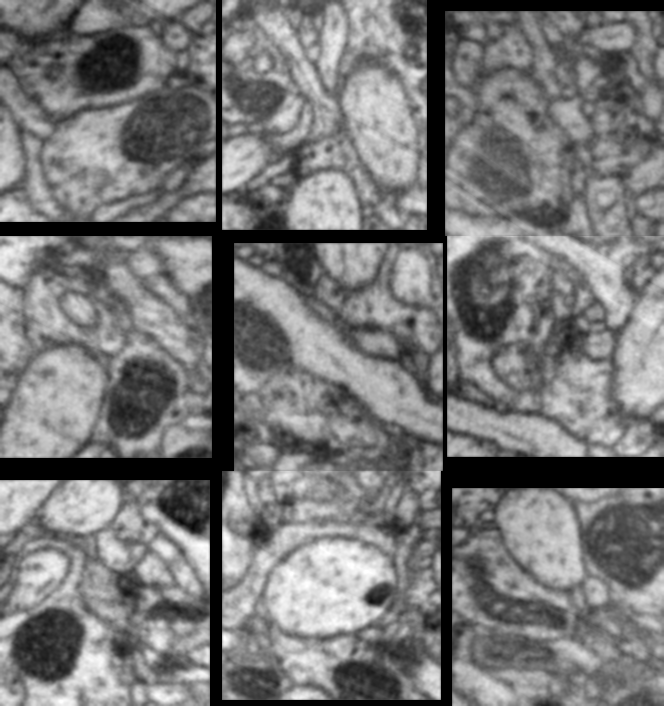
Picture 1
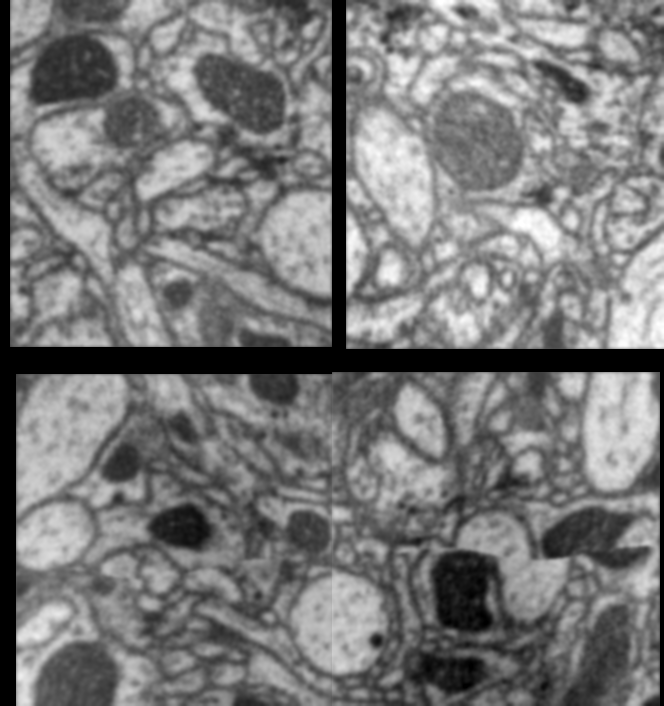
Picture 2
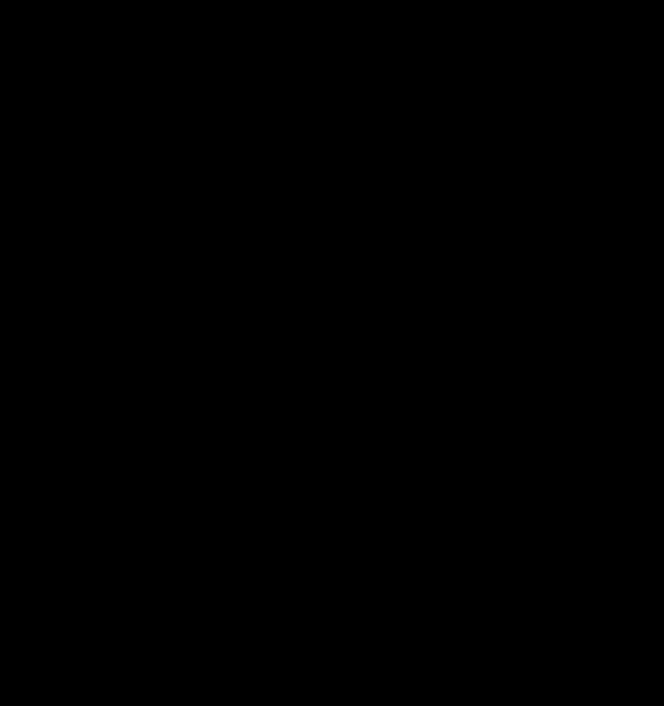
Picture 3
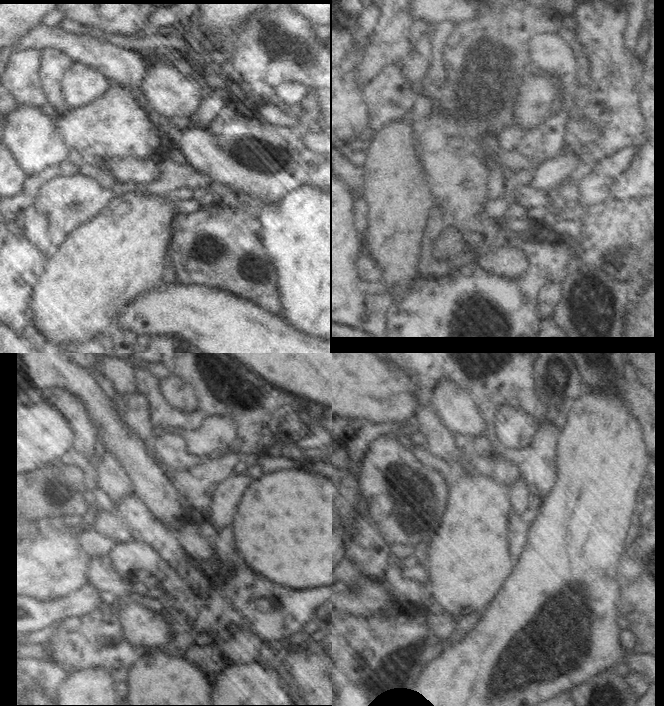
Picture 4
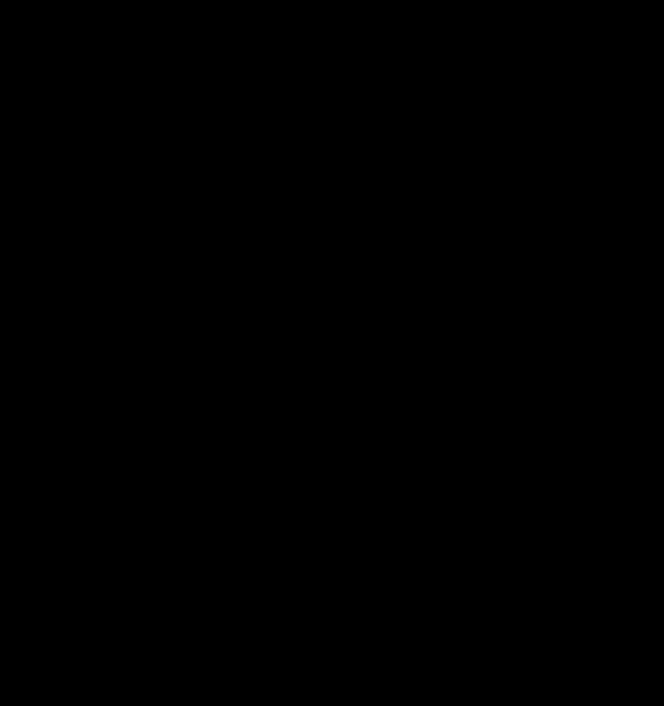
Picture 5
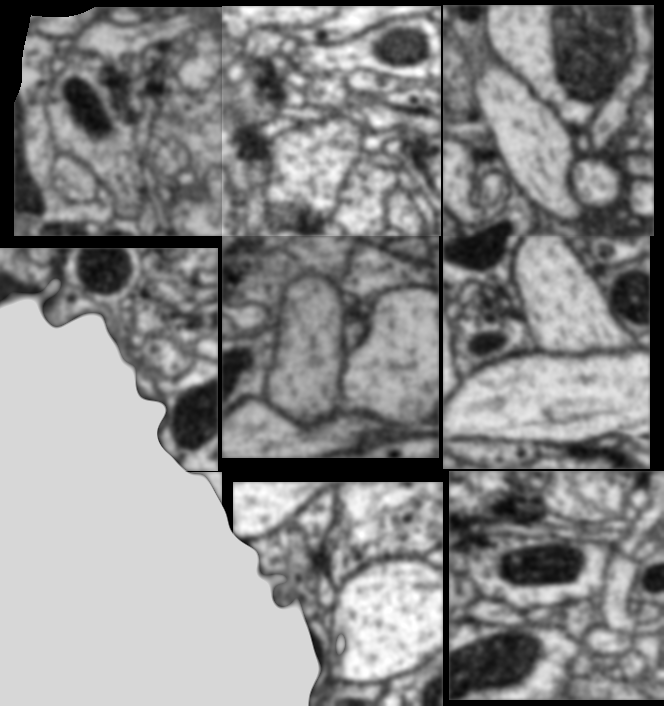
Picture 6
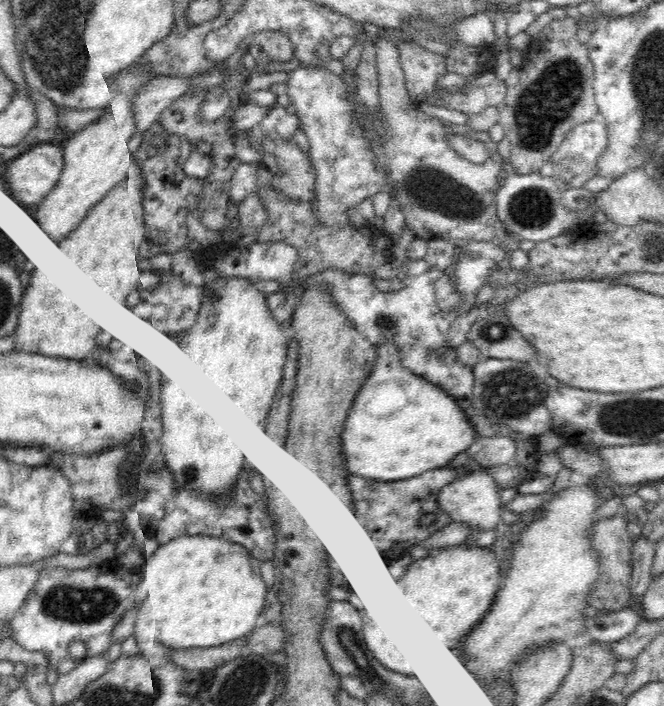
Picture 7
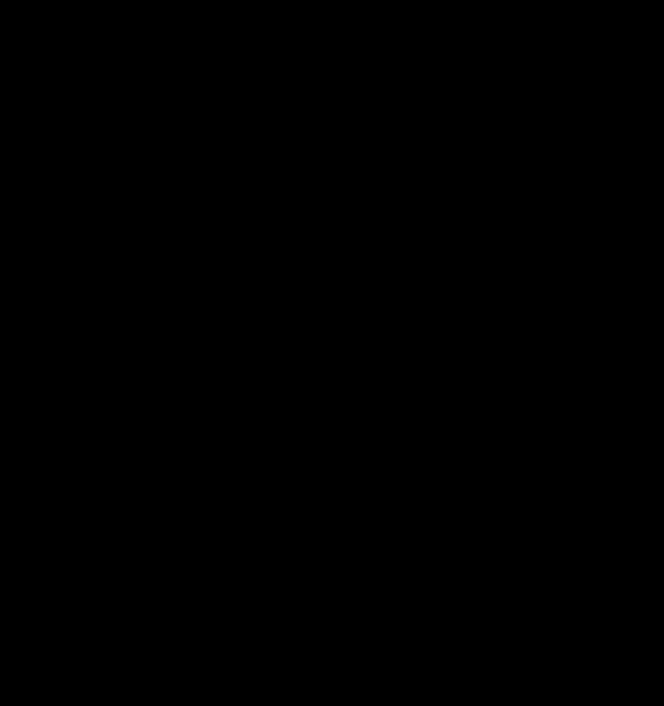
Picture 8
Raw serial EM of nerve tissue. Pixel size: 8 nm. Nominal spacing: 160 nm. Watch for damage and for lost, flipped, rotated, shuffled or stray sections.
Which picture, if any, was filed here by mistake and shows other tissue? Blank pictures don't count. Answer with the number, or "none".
none

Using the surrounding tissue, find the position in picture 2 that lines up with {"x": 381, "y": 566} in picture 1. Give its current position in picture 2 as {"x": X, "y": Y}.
{"x": 379, "y": 608}

